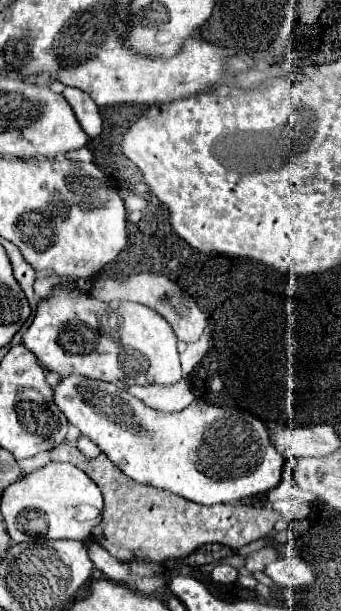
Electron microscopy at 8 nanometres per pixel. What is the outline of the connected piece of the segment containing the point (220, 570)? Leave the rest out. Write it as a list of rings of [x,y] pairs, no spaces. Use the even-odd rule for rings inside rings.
[[[217,565],[211,573],[211,577],[217,581],[217,583],[235,583],[237,581],[237,569],[231,567],[231,565]]]

